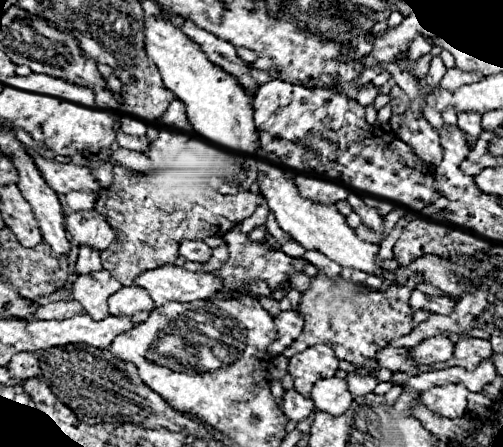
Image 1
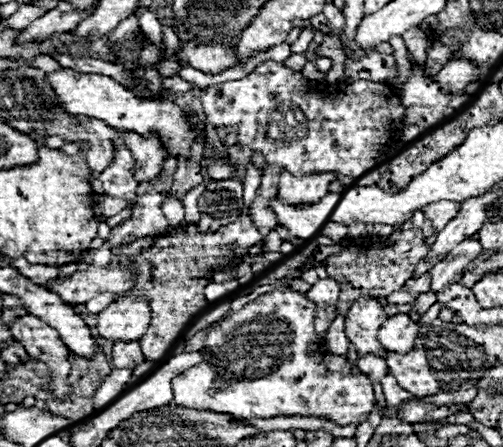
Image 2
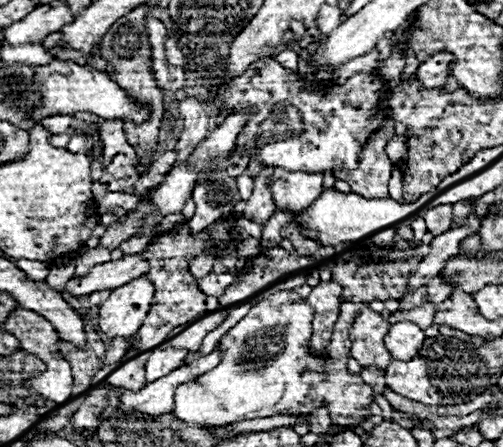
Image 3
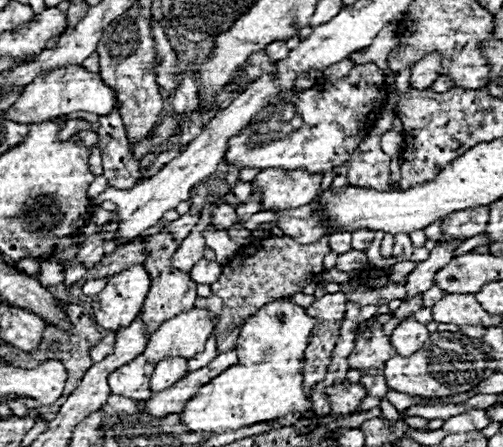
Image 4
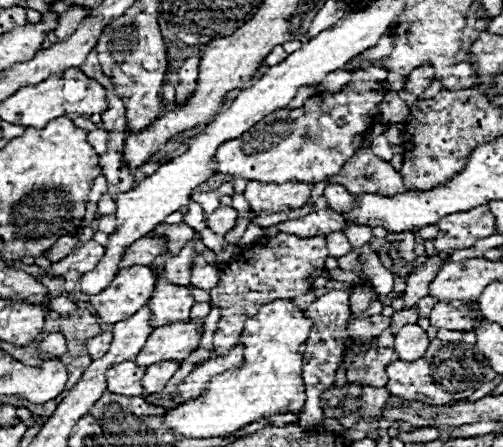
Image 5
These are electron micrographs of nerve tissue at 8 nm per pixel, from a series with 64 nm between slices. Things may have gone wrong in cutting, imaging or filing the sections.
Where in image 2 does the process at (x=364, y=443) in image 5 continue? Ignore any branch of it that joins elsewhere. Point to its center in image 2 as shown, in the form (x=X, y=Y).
(x=341, y=446)

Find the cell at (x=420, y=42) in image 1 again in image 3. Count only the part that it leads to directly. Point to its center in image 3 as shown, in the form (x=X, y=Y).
(x=329, y=18)

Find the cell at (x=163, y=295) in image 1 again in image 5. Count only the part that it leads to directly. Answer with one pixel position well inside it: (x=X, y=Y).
(x=176, y=341)

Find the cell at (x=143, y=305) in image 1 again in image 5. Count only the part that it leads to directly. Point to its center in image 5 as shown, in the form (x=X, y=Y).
(x=159, y=375)

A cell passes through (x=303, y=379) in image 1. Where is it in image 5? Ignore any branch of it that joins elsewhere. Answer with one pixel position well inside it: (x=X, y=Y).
(x=369, y=369)

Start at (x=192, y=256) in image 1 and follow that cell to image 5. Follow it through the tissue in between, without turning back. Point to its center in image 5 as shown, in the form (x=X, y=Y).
(x=205, y=276)

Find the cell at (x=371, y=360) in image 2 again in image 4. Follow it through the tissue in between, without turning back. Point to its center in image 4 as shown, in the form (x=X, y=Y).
(x=375, y=384)

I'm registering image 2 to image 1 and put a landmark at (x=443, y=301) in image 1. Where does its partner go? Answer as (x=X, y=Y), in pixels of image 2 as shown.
(x=451, y=208)

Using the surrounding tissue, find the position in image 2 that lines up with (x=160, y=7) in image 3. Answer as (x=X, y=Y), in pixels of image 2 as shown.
(x=161, y=8)

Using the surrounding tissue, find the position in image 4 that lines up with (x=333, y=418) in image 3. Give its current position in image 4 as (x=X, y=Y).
(x=332, y=418)

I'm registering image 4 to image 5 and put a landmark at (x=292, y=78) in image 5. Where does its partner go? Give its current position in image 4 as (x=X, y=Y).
(x=291, y=73)

